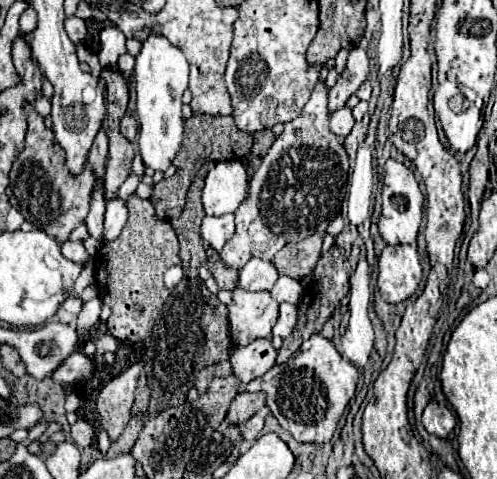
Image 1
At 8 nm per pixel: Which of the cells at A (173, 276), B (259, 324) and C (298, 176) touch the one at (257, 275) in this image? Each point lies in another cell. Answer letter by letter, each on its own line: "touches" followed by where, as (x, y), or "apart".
A: apart
B: touches (252, 290)
C: touches (253, 257)

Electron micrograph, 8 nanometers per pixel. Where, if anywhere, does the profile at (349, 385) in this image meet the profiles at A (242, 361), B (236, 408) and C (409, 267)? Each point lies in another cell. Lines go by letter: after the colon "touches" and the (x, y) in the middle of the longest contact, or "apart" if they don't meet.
A: touches (259, 375)
B: touches (256, 392)
C: apart

